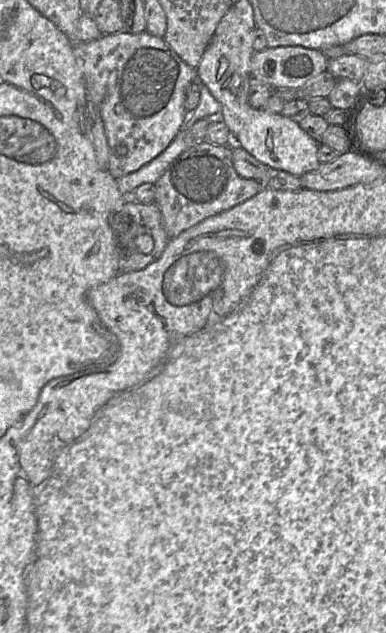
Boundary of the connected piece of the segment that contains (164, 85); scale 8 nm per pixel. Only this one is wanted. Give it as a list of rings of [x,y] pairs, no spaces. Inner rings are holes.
[[[126,31],[113,34],[104,34],[95,40],[75,43],[74,50],[77,63],[84,76],[84,83],[86,87],[86,103],[87,99],[92,100],[98,107],[103,120],[107,143],[109,146],[109,161],[107,169],[117,180],[122,176],[138,170],[143,165],[150,162],[152,159],[158,156],[176,137],[177,133],[183,126],[183,123],[185,123],[188,119],[188,113],[192,112],[187,111],[185,108],[186,91],[192,82],[198,81],[197,68],[186,64],[174,51],[174,49],[165,42],[164,38],[152,35],[147,31],[136,34],[128,33]],[[121,146],[125,146],[127,148],[127,153],[125,155],[118,154],[118,147]]]

